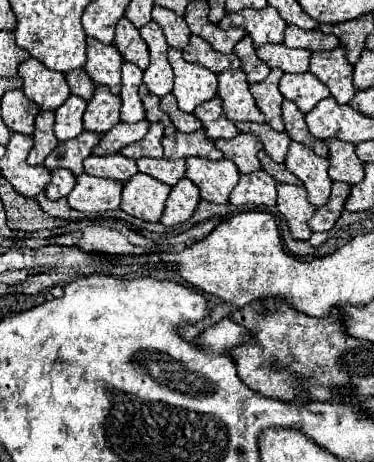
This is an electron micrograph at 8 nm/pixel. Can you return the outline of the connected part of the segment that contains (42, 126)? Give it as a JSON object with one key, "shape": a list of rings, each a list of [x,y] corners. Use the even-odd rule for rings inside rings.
{"shape":[[[38,112],[32,138],[34,138],[34,148],[30,150],[26,162],[30,166],[38,166],[58,146],[58,140],[54,136],[54,112]]]}

